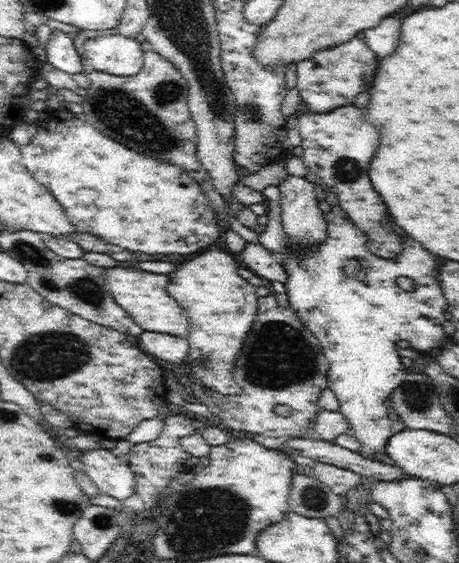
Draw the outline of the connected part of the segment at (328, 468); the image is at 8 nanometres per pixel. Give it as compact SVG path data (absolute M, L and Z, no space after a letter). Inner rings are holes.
M312 463L314 475L326 484L335 494L346 498L363 482L363 477L352 470L342 469L338 466L325 463Z

